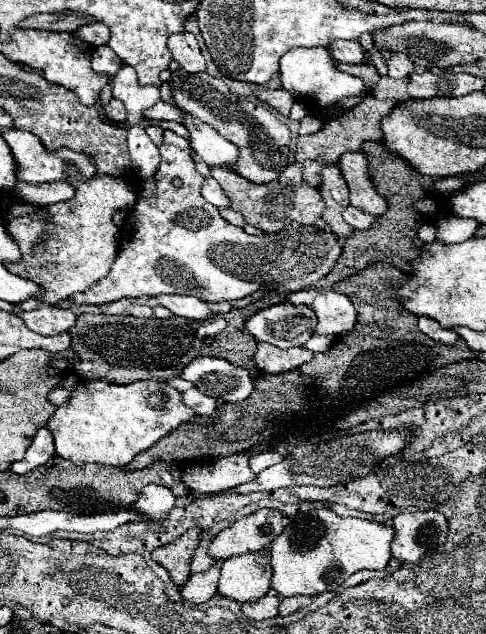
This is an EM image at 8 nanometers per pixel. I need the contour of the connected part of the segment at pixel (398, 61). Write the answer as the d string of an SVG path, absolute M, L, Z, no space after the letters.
M392 51L392 57L388 61L388 75L394 79L404 79L414 71L414 63L408 59L402 51Z

